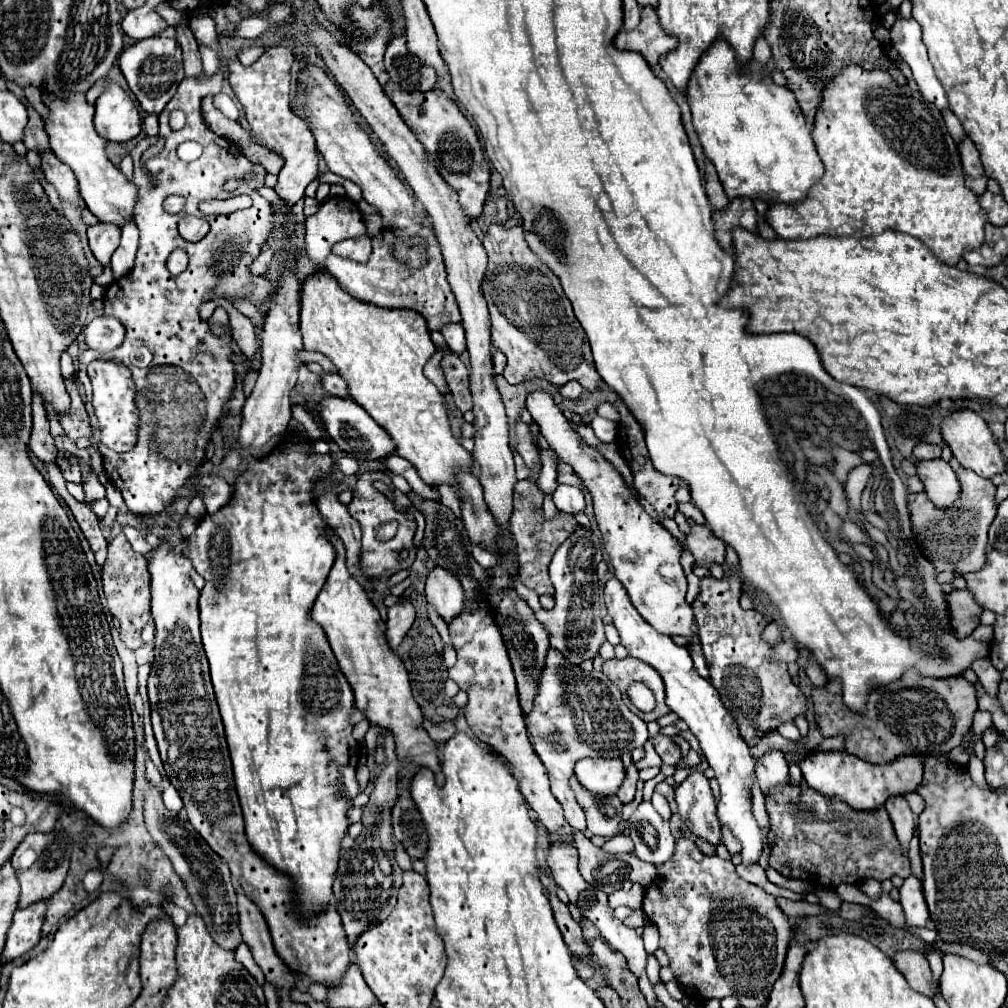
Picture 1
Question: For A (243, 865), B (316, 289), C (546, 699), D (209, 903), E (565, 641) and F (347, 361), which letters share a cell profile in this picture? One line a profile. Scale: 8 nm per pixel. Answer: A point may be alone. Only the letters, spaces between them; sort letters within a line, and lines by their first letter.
A
B F
C
D
E

